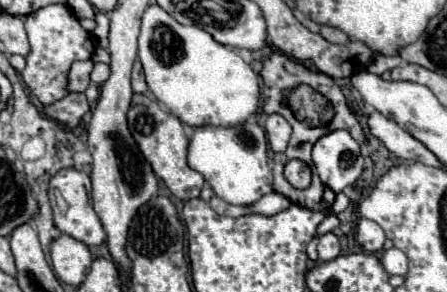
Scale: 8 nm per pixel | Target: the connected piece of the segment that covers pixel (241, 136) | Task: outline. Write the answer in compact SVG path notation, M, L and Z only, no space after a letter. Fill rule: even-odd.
M243 123L237 127L197 127L189 143L187 159L189 167L205 177L205 181L213 187L215 195L231 205L251 205L273 191L273 173L267 163L267 137L257 123ZM247 137L253 139L253 147L247 145Z

